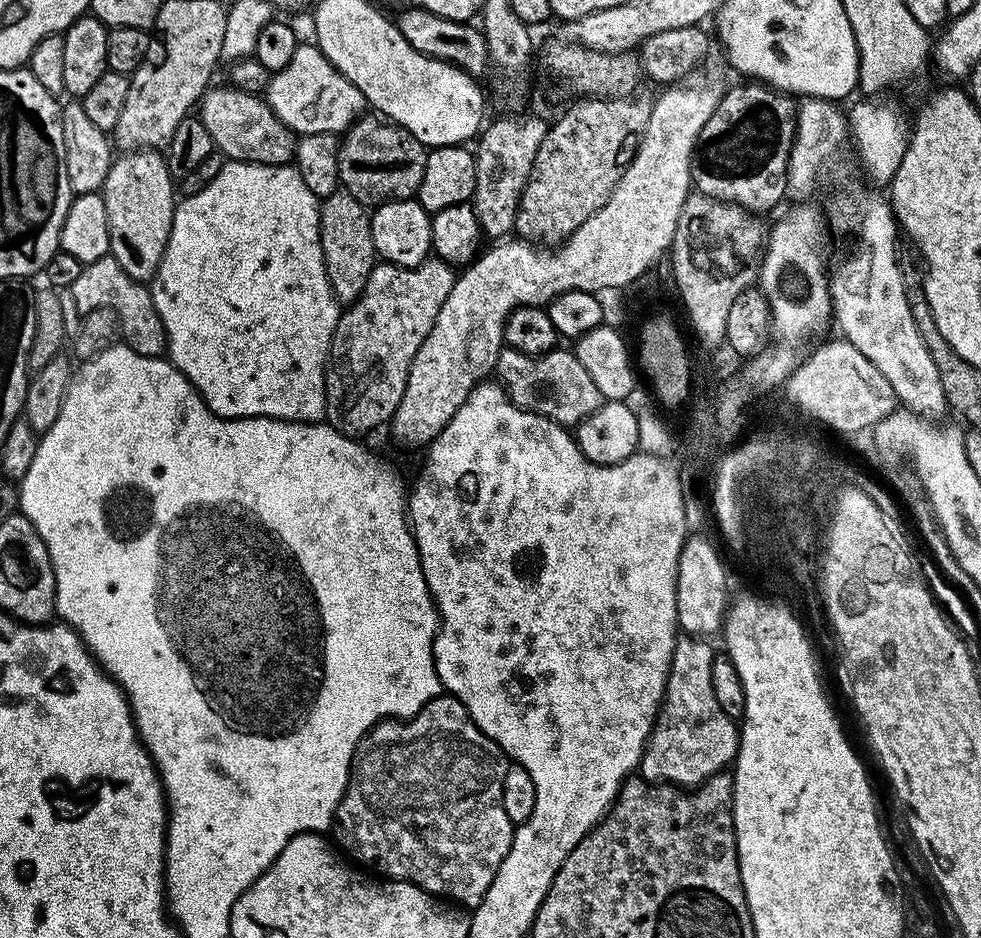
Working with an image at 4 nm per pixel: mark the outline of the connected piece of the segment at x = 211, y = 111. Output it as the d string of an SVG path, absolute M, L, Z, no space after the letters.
M209 87L200 97L198 119L206 130L210 130L215 151L229 161L287 165L295 157L297 133L293 132L274 114L267 99L250 92L240 92L237 88Z

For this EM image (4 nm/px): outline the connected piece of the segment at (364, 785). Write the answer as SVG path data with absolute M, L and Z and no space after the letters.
M447 694L435 696L430 703L424 705L424 709L417 716L380 720L360 740L352 756L348 785L338 802L334 821L334 833L336 832L337 840L335 843L357 865L365 864L360 866L365 869L373 868L368 870L381 877L389 880L409 880L411 884L417 884L423 892L433 893L465 909L474 910L482 902L482 898L486 898L486 890L490 890L490 882L494 882L494 874L498 874L498 866L502 866L502 858L506 858L506 854L512 849L514 826L510 818L506 818L506 810L502 806L502 778L506 778L509 763L503 750L489 736L482 734L480 727L470 718L466 706L462 706L462 702L458 702L458 698L453 696Z

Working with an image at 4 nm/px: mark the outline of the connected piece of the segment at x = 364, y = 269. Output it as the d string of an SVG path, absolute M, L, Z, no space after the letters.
M343 190L332 192L320 204L320 234L330 286L341 305L350 305L366 290L366 280L378 263L369 209L354 194Z

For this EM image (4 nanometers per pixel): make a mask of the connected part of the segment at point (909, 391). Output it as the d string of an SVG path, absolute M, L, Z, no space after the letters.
M848 184L828 196L828 214L826 220L836 232L853 232L858 239L852 244L852 253L833 267L830 272L828 289L832 295L832 320L840 327L839 335L854 346L854 350L862 350L878 370L882 370L882 378L890 382L894 394L907 411L917 414L945 411L942 378L938 378L938 369L934 367L934 358L930 358L930 350L926 350L926 342L922 342L922 334L918 334L918 326L914 326L914 314L910 314L910 302L906 302L906 290L902 282L902 264L896 261L896 232L898 225L892 214L891 203L884 200L876 192L867 192L860 184Z

